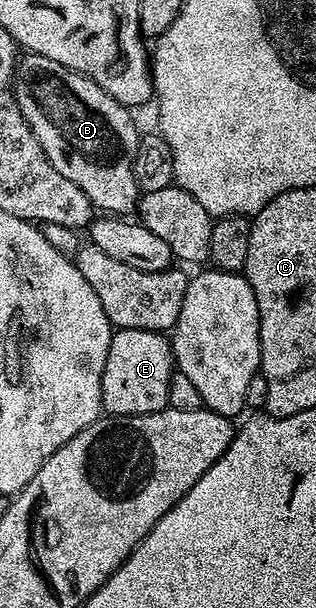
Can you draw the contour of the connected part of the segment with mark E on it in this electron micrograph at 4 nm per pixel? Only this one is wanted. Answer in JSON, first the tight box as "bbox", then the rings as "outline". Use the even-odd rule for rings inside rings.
{"bbox":[101,327,174,415],"outline":[[[118,327],[111,337],[111,349],[107,349],[107,365],[103,365],[101,406],[109,415],[146,415],[163,411],[169,406],[169,386],[174,374],[173,349],[164,334]]]}

